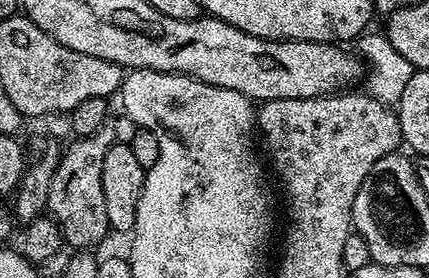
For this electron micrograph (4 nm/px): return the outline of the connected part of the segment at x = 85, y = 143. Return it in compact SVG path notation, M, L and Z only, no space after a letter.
M104 124L98 134L82 136L71 141L73 144L61 151L60 164L54 170L54 182L50 182L48 212L60 225L64 243L72 250L92 250L95 244L110 236L106 218L106 198L102 194L102 162L110 146L117 144L115 126Z

